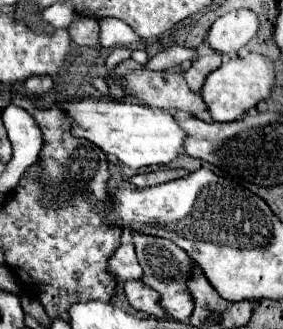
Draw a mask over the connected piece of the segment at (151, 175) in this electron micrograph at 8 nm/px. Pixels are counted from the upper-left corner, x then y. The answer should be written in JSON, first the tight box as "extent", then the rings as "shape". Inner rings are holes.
{"extent":[129,170,189,188],"shape":[[[155,170],[155,172],[147,172],[147,174],[139,174],[129,178],[131,184],[135,184],[137,188],[149,188],[149,186],[157,186],[157,184],[165,184],[177,178],[185,178],[189,172],[187,170]]]}

